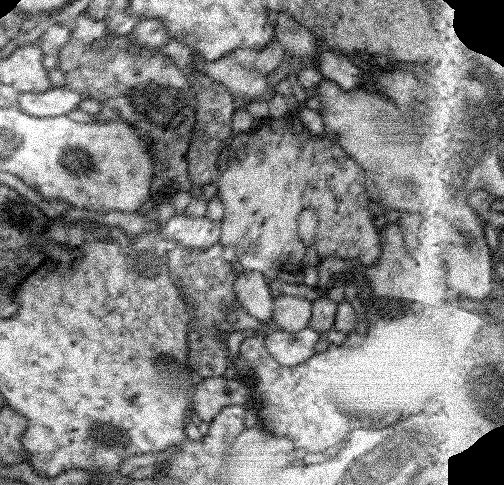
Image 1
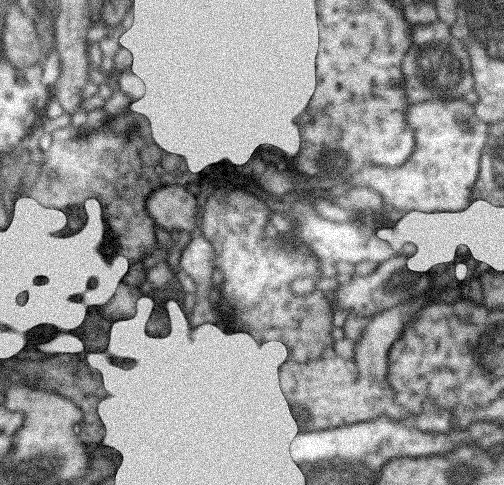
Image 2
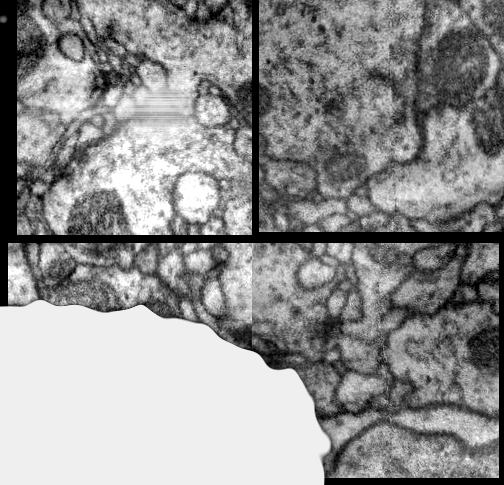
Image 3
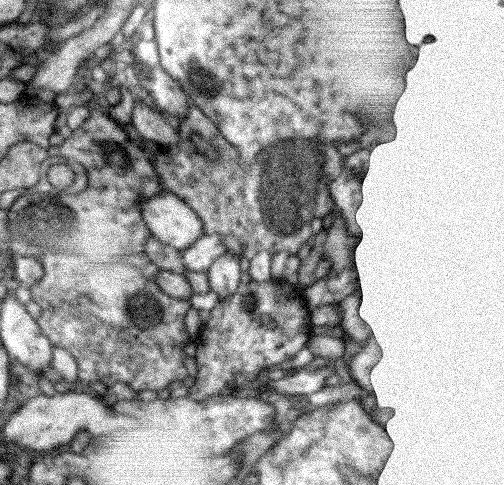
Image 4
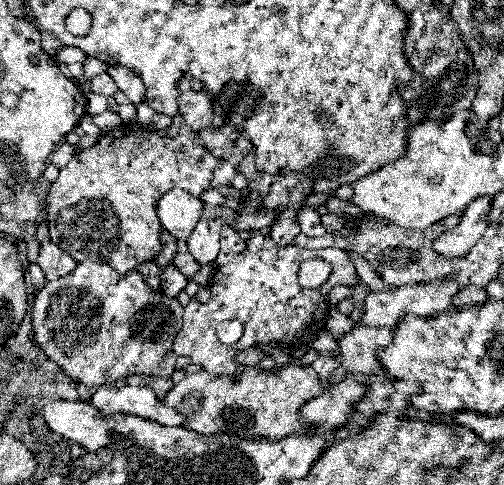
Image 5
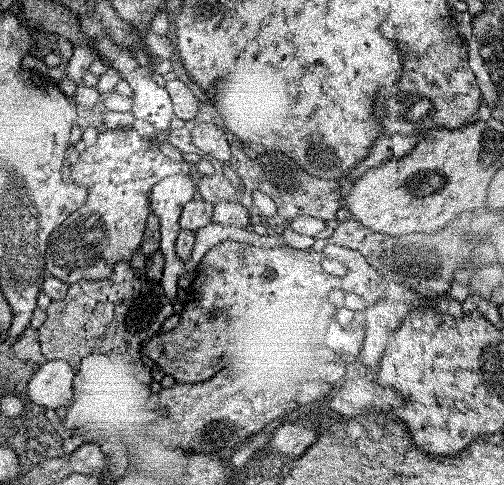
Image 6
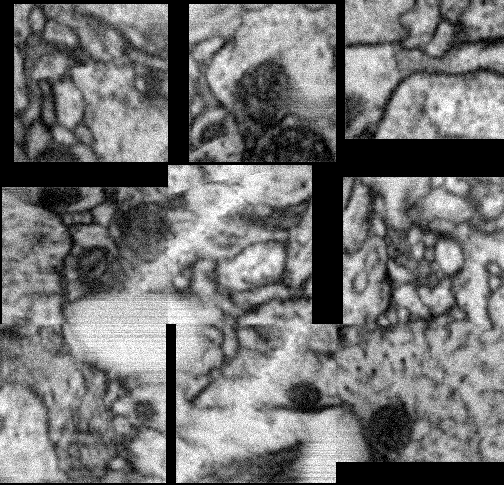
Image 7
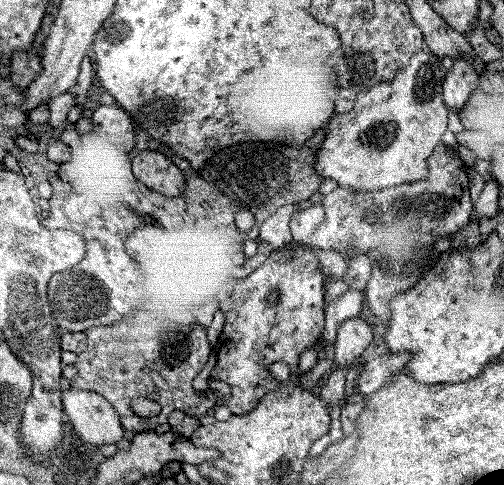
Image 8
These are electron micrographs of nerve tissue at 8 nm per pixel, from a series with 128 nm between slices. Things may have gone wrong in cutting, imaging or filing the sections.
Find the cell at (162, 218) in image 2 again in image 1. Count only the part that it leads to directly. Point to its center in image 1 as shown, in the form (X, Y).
(290, 349)

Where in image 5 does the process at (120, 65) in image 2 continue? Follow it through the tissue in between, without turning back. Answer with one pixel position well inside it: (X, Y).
(128, 83)

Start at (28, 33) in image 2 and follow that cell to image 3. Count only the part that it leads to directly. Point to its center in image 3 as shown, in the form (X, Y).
(58, 8)

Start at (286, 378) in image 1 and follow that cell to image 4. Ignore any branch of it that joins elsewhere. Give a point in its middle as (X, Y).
(84, 226)

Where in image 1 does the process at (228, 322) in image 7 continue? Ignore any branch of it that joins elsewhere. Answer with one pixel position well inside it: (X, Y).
(348, 74)

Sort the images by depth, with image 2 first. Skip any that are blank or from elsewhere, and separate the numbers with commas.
2, 7, 3, 5, 1, 6, 8, 4

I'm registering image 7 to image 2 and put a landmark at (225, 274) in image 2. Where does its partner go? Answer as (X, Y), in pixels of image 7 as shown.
(105, 136)

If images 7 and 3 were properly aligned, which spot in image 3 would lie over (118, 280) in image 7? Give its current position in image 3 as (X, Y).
(481, 68)

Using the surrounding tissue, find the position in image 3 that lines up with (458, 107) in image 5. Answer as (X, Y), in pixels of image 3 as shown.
(465, 98)

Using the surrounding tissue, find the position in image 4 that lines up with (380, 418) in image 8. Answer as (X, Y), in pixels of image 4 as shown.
(335, 434)

